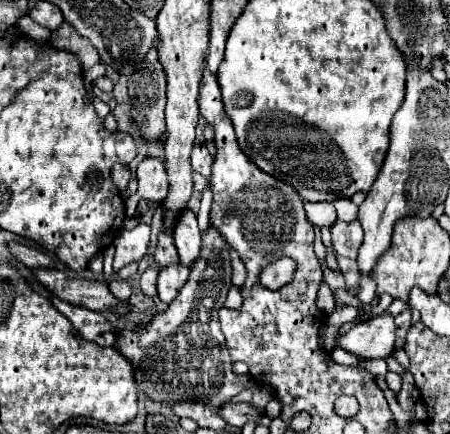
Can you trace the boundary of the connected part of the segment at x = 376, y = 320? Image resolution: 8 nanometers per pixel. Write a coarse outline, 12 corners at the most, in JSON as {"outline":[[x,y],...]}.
{"outline":[[381,313],[349,329],[341,347],[385,359],[395,349],[393,315]]}

